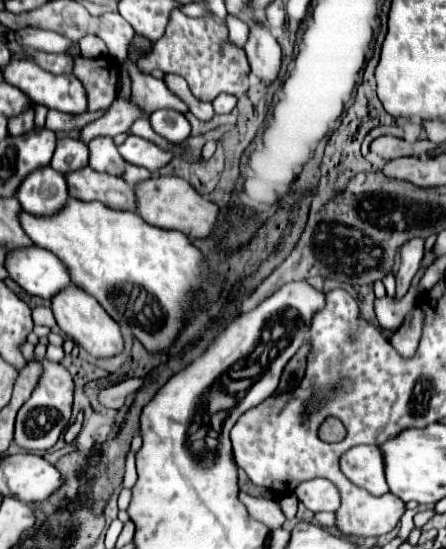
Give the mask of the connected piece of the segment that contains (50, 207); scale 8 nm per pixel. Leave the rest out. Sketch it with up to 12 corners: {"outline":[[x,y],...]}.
{"outline":[[44,166],[18,200],[34,216],[54,216],[68,202],[62,174]]}

